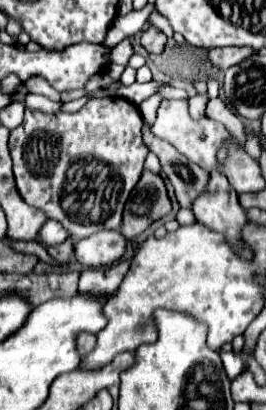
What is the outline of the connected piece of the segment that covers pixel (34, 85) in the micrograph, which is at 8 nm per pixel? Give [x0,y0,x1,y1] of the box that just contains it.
[25,77,61,101]

